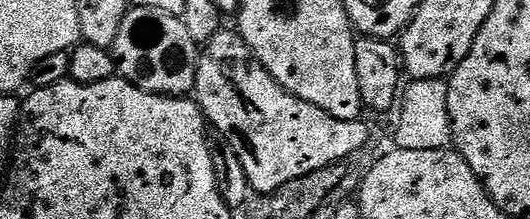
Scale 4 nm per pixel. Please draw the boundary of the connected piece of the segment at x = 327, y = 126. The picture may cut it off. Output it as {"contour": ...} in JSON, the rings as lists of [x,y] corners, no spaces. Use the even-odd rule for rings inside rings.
{"contour":[[[222,28],[209,42],[197,63],[195,101],[205,113],[206,123],[223,132],[247,172],[247,180],[258,195],[273,194],[283,184],[299,180],[319,168],[346,161],[369,142],[365,120],[344,122],[299,100],[287,92],[259,64],[251,48],[236,29]]]}

